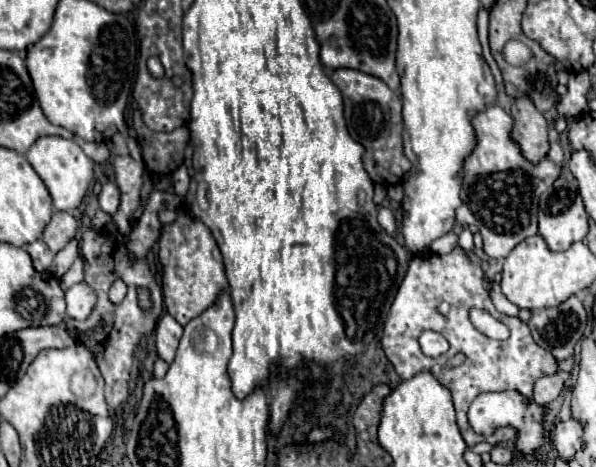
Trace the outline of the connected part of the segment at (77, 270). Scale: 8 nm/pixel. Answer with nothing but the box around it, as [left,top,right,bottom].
[60,259,84,291]

